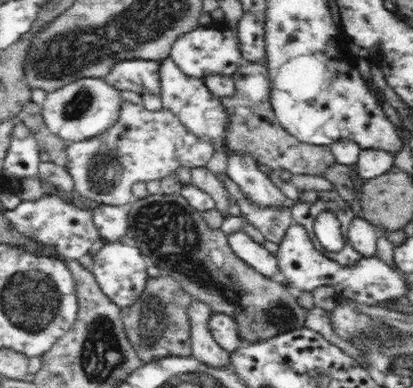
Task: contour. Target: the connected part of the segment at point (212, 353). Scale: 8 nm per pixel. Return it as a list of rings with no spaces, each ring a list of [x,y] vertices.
[[[195,300],[189,308],[191,355],[211,366],[225,366],[233,360],[233,355],[222,348],[211,333],[213,309]]]

